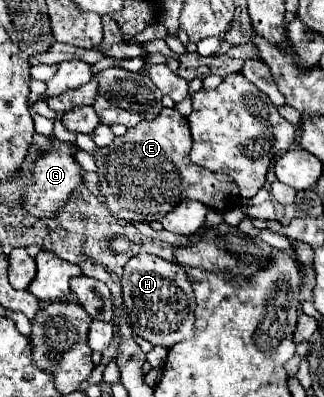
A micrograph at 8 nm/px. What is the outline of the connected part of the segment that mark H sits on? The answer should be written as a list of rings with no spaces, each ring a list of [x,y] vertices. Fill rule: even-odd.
[[[138,254],[124,266],[122,298],[128,310],[128,322],[132,330],[154,346],[172,348],[174,344],[194,336],[194,290],[186,280],[186,272],[180,264],[162,260],[152,254]]]

